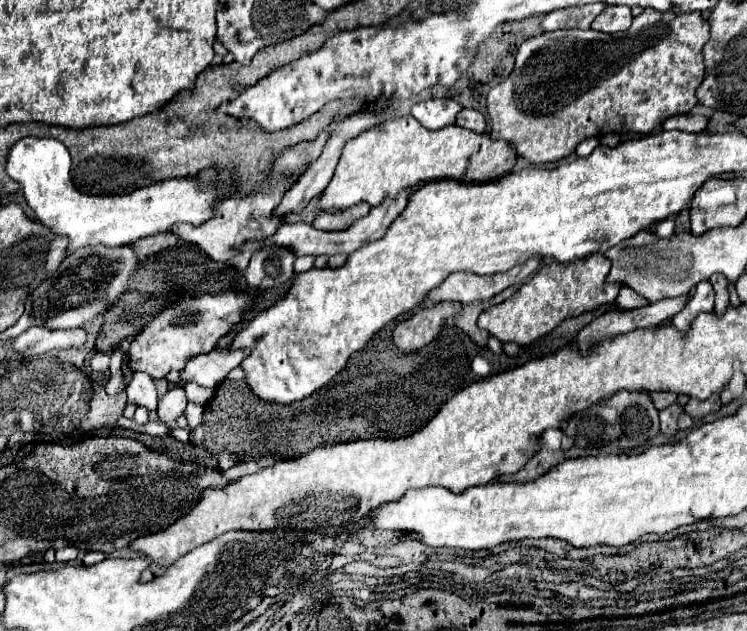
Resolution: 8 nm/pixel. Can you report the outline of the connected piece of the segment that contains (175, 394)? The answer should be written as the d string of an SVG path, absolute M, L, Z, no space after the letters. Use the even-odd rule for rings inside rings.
M169 390L159 400L159 406L157 406L157 418L159 418L159 422L173 424L185 412L185 406L187 406L185 392L183 390Z

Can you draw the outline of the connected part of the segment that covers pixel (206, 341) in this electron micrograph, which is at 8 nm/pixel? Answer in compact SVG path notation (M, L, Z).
M233 290L179 300L177 304L165 308L153 322L149 322L133 338L129 350L131 370L147 372L151 378L165 378L165 374L171 370L183 370L191 358L211 352L217 340L225 336L241 320L241 314L251 304L253 304L251 298Z

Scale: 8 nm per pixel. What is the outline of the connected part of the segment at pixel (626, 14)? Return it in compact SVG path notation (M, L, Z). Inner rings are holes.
M609 6L609 8L605 8L605 12L601 12L593 20L591 28L599 30L599 32L613 34L613 32L627 30L631 26L631 20L633 20L633 16L631 16L629 6Z

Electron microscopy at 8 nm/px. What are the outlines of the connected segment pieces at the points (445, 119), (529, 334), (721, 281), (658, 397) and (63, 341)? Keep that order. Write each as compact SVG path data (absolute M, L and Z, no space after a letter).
M431 98L415 104L411 110L411 116L427 130L439 130L443 126L453 124L461 108L463 106L451 98Z
M599 252L587 258L569 262L569 264L553 262L549 266L543 266L527 284L523 284L517 290L517 294L485 310L479 316L477 324L481 330L487 330L491 336L495 336L503 344L515 342L519 346L529 346L535 340L553 332L563 320L597 310L605 304L613 304L619 294L621 284L605 282L609 268L611 268L611 262Z
M717 274L717 276L709 278L709 282L715 288L715 308L713 308L713 312L723 316L729 308L729 280L725 276Z
M647 392L653 400L653 406L657 410L663 410L667 406L671 406L673 402L677 402L677 394L675 392Z
M43 326L27 328L23 334L11 340L13 350L25 352L25 350L39 350L39 354L51 352L51 350L63 350L63 348L75 348L85 344L87 332L81 328L73 330L51 330Z

